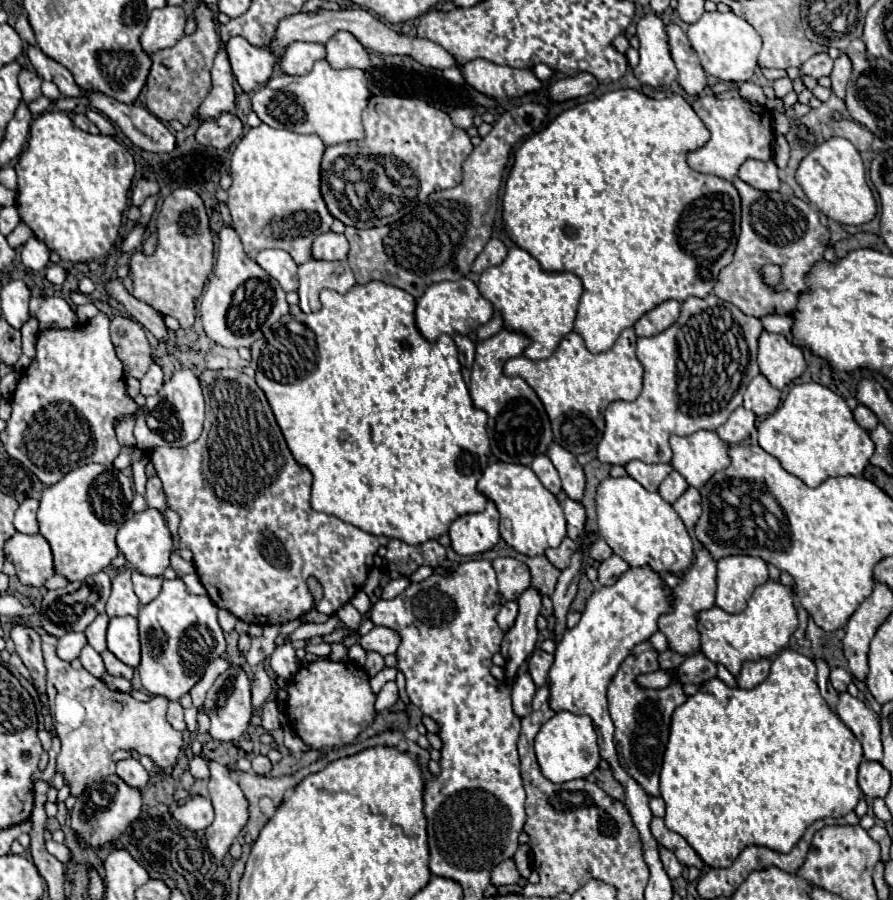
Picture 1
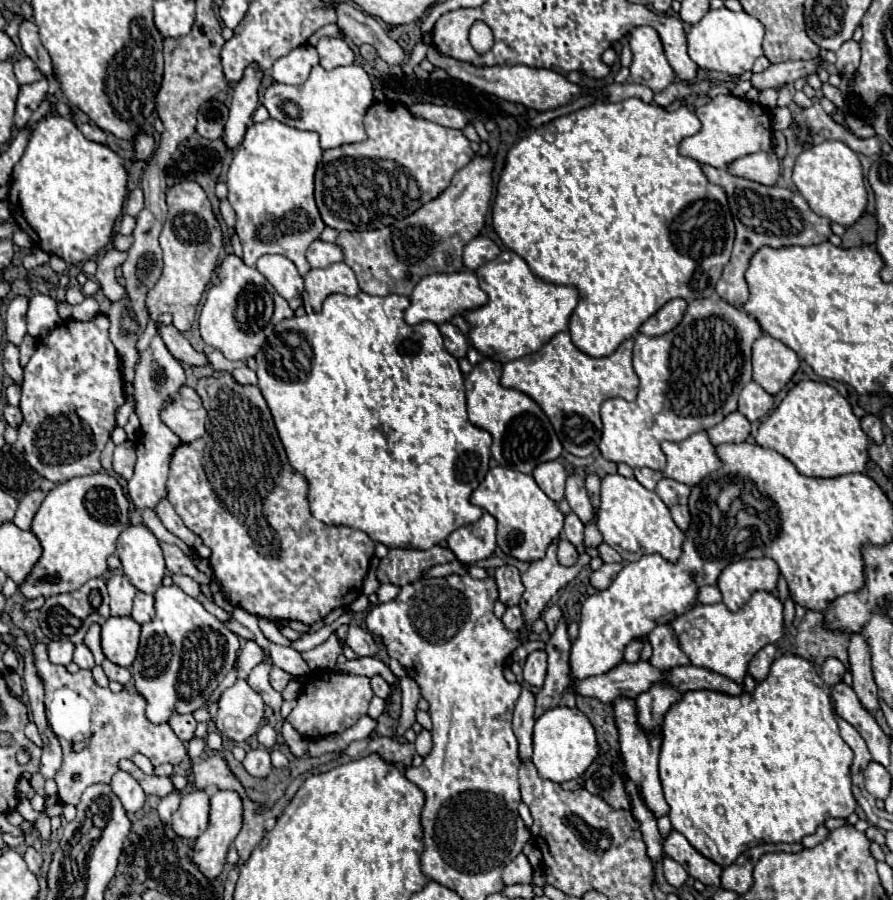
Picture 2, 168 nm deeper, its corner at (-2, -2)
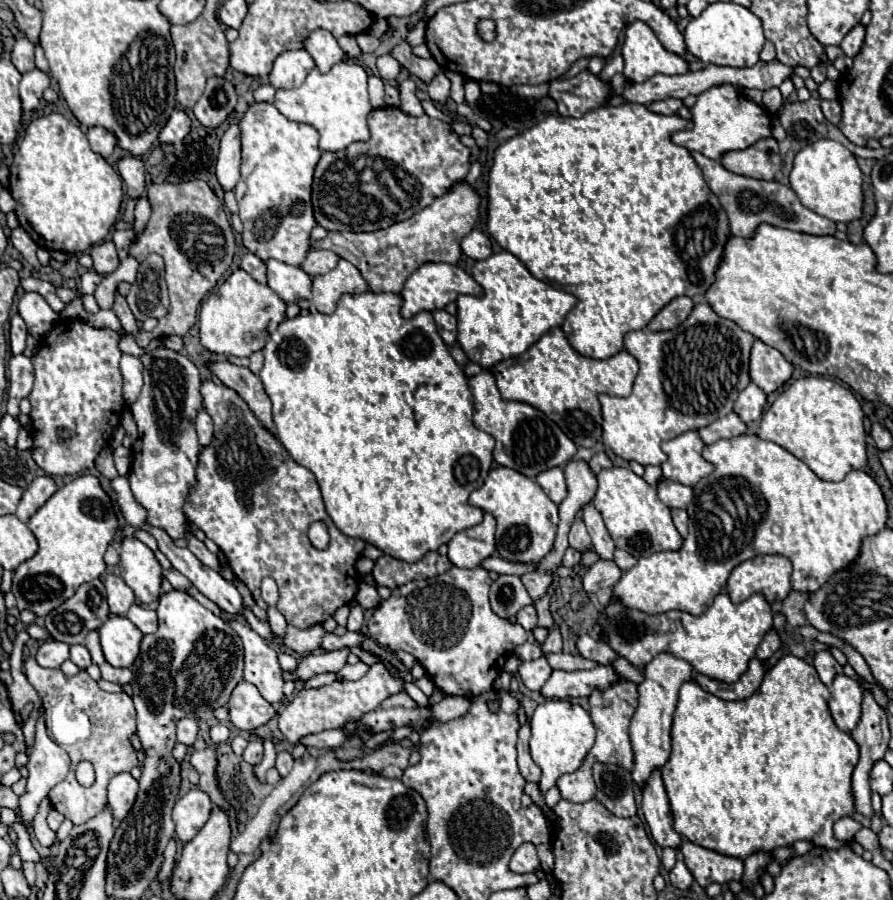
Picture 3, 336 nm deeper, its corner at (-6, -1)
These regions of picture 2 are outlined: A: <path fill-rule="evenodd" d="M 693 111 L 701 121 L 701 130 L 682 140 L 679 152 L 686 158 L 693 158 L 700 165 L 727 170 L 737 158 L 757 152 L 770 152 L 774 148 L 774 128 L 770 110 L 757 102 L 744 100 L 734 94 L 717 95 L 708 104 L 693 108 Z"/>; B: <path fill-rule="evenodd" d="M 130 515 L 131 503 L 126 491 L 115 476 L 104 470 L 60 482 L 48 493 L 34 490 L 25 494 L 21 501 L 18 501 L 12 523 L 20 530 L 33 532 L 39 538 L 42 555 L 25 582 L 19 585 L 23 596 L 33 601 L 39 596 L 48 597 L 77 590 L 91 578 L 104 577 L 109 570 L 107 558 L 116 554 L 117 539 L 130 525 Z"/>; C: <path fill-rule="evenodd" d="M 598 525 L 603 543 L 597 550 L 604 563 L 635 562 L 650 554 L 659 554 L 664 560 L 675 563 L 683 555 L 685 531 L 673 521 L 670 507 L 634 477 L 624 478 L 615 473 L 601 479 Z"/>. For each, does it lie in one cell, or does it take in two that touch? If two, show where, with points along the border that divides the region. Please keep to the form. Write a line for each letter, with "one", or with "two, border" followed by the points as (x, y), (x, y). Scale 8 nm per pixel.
A: one
B: two, border (46, 493), (32, 517), (30, 531)
C: two, border (603, 542), (605, 541), (622, 560)

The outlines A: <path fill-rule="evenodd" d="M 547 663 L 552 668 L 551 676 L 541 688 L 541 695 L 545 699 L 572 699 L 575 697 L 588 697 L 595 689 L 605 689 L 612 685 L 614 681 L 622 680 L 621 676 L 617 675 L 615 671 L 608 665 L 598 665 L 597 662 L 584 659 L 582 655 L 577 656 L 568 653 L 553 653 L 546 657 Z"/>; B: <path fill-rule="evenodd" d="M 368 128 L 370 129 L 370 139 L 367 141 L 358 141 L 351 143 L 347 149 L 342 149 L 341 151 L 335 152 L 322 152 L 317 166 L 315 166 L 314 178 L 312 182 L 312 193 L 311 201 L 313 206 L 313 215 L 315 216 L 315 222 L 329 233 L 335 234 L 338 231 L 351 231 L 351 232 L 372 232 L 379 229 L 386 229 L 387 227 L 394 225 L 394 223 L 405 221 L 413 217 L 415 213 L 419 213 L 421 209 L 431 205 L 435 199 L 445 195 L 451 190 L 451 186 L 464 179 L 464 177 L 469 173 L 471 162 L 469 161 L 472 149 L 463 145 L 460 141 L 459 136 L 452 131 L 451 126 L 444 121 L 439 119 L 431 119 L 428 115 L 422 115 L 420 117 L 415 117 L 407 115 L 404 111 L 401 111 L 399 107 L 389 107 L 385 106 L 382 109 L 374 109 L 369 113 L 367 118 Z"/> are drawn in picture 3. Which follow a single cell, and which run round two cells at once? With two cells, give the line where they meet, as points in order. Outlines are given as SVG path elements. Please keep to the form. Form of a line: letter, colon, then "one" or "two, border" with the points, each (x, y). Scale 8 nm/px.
A: two, border (597, 665), (589, 669), (552, 670)
B: one

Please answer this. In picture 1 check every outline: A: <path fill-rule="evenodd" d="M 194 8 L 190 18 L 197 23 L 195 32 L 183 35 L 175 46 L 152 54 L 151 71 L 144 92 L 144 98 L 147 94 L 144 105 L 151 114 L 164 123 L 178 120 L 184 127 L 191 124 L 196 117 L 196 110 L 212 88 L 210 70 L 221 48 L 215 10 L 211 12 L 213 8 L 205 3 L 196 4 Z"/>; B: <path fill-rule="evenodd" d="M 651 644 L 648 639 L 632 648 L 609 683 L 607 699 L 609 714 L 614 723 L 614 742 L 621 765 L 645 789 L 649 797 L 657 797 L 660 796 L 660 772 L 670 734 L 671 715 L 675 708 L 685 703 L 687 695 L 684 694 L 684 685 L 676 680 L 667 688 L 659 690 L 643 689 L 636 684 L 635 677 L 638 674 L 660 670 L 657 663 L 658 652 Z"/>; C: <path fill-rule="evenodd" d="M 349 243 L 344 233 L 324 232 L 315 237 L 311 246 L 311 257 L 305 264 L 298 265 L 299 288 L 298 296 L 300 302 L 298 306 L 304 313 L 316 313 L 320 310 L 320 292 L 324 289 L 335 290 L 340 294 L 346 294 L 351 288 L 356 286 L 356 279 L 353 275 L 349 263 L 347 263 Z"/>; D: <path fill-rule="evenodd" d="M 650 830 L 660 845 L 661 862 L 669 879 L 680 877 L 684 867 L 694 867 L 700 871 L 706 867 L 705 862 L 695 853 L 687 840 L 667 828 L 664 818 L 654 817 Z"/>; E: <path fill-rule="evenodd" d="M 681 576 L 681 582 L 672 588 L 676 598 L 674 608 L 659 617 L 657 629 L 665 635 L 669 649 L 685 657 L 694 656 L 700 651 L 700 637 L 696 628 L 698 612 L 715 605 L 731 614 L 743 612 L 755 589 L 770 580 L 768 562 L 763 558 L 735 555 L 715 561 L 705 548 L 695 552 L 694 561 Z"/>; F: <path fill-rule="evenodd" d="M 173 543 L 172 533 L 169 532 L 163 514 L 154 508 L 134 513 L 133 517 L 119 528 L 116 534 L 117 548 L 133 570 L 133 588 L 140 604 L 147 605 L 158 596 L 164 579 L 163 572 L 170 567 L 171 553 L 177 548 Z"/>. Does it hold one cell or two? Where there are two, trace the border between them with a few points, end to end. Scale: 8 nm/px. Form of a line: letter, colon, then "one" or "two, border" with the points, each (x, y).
A: one
B: one
C: two, border (312, 256), (314, 259), (346, 261)
D: two, border (660, 846), (666, 847), (684, 866)
E: two, border (717, 561), (714, 592), (716, 604)
F: two, border (133, 570), (144, 575), (158, 575), (161, 577)

